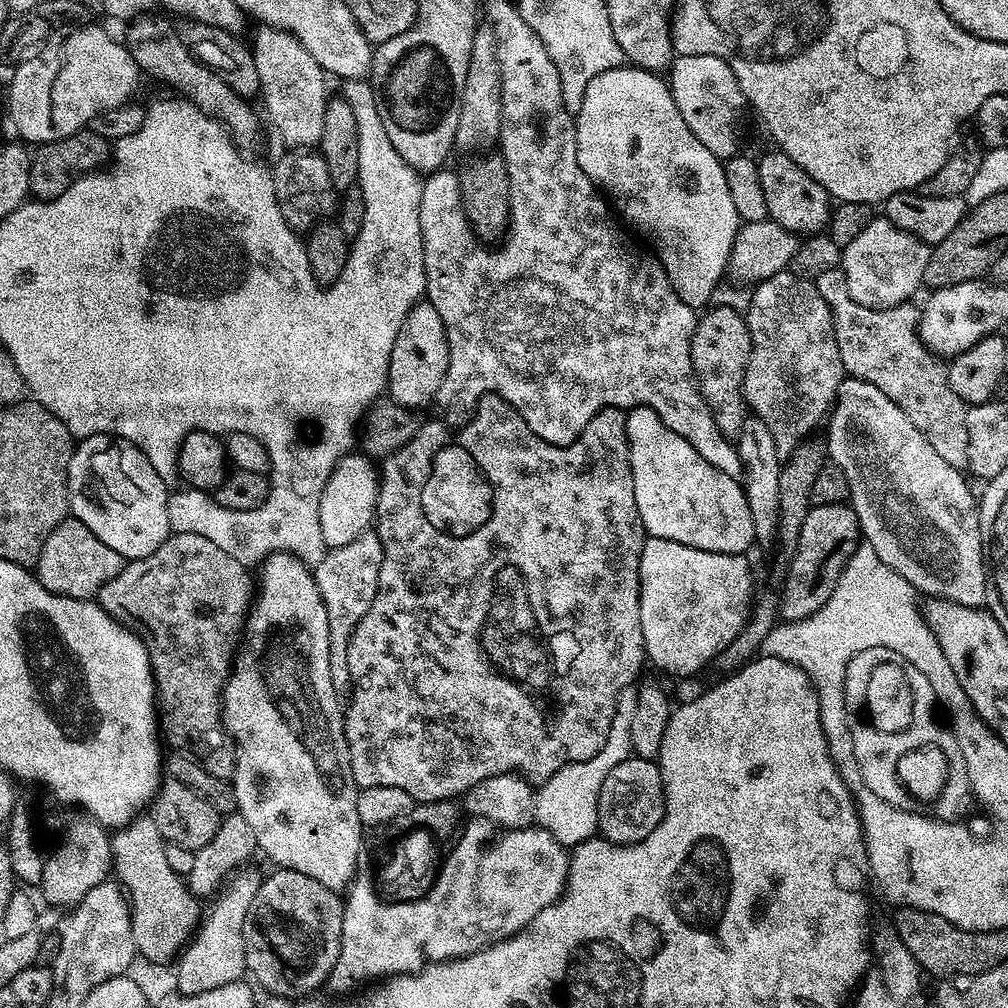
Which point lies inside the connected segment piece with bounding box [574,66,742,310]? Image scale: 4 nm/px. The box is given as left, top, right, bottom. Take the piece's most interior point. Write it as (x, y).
(632, 141)

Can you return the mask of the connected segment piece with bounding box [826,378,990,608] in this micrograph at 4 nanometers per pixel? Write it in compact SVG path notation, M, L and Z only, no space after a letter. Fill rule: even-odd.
M845 378L836 391L836 403L832 405L826 420L826 443L831 463L846 474L850 503L860 523L863 539L878 558L890 566L917 593L932 598L949 600L967 608L981 607L990 596L990 580L986 575L984 543L980 537L980 509L978 496L964 481L965 473L950 466L926 442L922 430L902 414L902 410L878 386L865 380Z

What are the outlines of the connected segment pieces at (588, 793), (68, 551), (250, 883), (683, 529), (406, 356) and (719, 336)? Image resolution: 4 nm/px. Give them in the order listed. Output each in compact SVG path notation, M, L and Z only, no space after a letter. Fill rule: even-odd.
M639 687L624 688L618 694L616 713L610 722L610 734L606 734L606 742L602 742L602 750L594 754L586 762L567 764L562 770L555 772L552 777L539 785L534 792L534 820L541 828L554 834L556 841L571 850L577 844L593 839L597 835L598 822L598 794L602 790L602 782L606 782L606 774L618 762L627 760L633 755L630 742L630 725L634 709L638 707Z
M69 518L52 531L50 538L46 538L46 546L42 546L42 554L34 565L34 575L42 586L46 586L46 590L54 594L75 600L90 600L99 593L102 586L106 586L106 582L110 582L123 570L125 563L118 550L110 550L110 546L106 546L106 542L101 542L83 522Z
M248 872L245 876L239 876L237 875L231 881L232 889L228 893L225 891L215 901L217 904L213 906L212 913L209 916L207 913L203 917L198 931L191 937L187 947L179 953L178 963L174 969L177 974L177 989L181 996L206 994L206 990L215 990L218 986L226 986L235 980L245 979L244 923L248 917L250 902L254 902L254 894L258 894L262 876L261 873L256 872Z
M633 408L626 415L626 434L628 435L628 457L632 463L634 478L634 502L638 502L638 514L644 523L648 536L666 538L694 546L707 552L725 552L731 556L747 553L756 539L754 522L750 518L750 506L741 481L735 476L722 474L686 438L674 434L662 418L649 408Z
M400 328L398 338L394 338L394 350L388 359L387 395L411 410L431 405L442 386L442 378L446 378L447 369L448 343L444 328L441 332L408 332Z
M712 306L697 319L690 346L692 370L700 381L700 392L714 414L714 422L718 422L718 430L729 438L740 437L742 426L746 426L750 415L748 402L744 398L744 379L751 353L748 321L741 313L733 308Z

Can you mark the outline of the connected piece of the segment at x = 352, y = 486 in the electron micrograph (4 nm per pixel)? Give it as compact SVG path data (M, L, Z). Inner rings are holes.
M356 455L341 456L322 490L322 502L318 506L318 526L322 526L322 538L327 549L346 546L369 531L374 524L376 499L380 489L378 468L367 455Z

